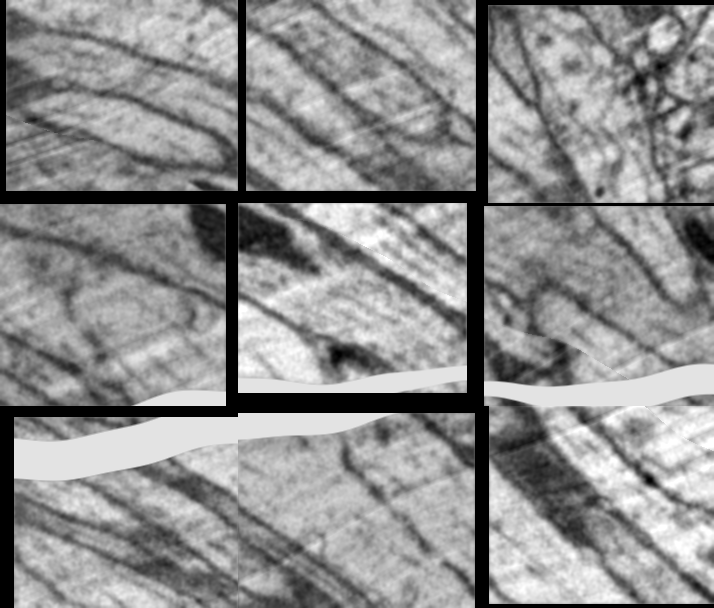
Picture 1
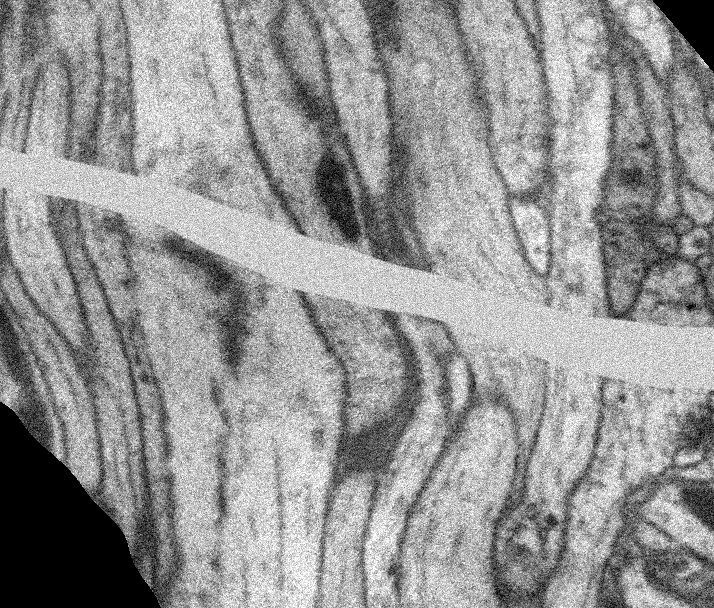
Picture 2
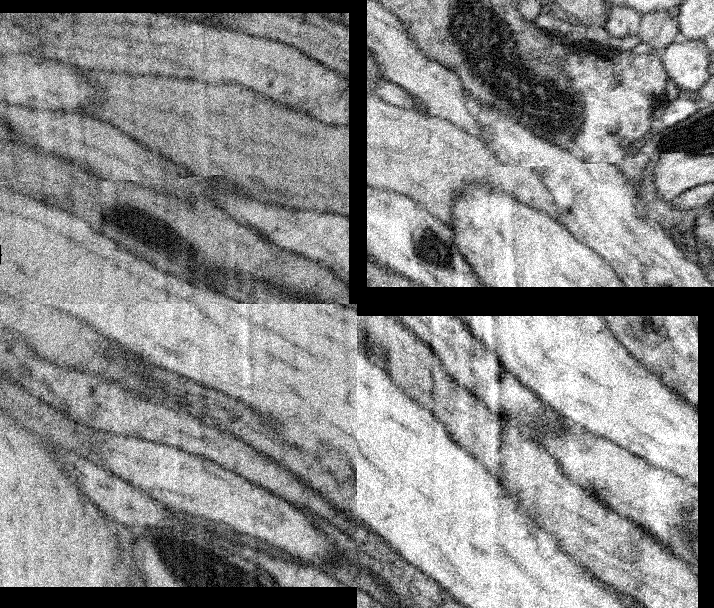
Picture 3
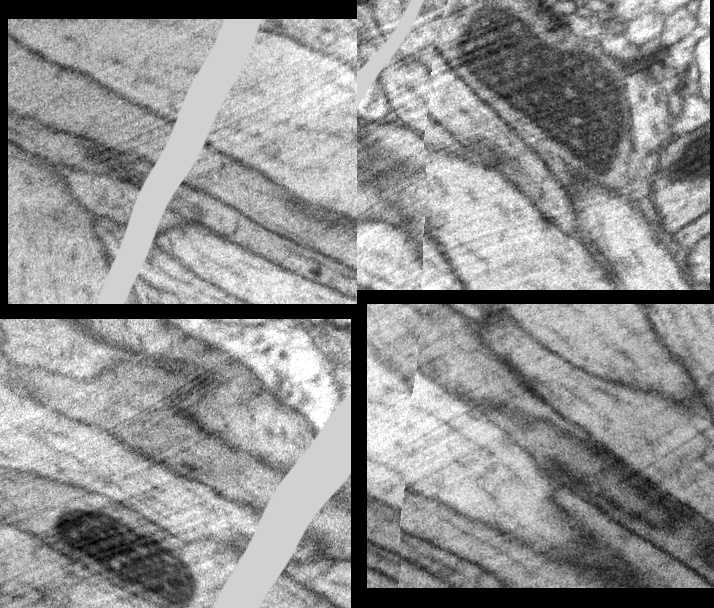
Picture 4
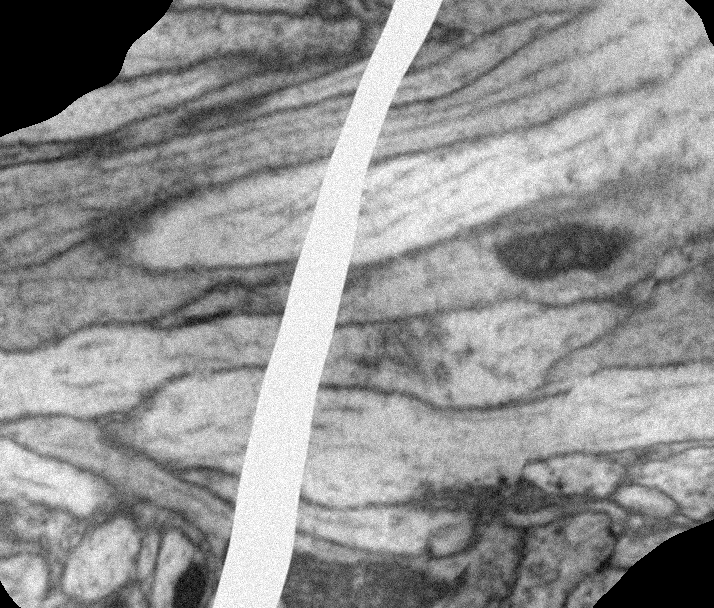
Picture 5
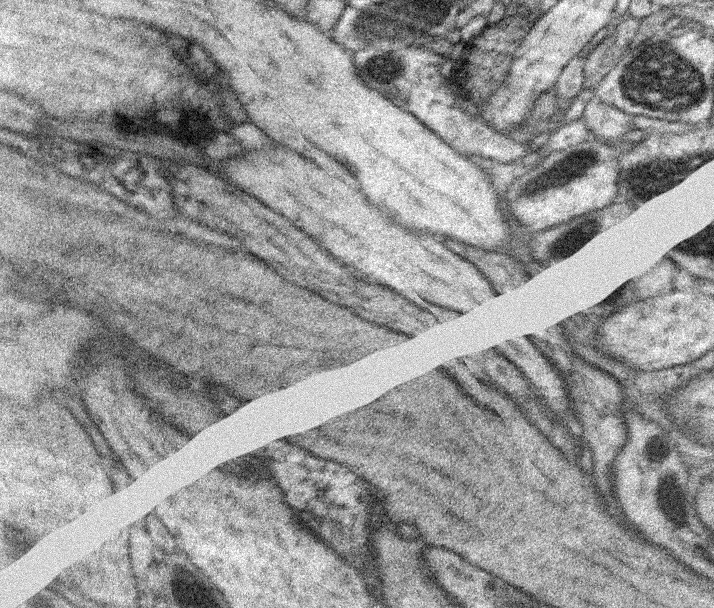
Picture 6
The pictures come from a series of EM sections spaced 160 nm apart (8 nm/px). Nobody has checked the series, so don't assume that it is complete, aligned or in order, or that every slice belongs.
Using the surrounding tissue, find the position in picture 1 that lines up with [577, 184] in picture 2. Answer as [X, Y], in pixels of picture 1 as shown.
[428, 33]

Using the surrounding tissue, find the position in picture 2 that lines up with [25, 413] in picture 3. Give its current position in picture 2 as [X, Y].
[42, 104]

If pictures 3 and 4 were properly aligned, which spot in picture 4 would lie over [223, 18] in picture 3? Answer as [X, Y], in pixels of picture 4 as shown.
[202, 323]

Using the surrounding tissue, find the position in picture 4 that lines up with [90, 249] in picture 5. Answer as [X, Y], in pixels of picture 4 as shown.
[520, 474]

